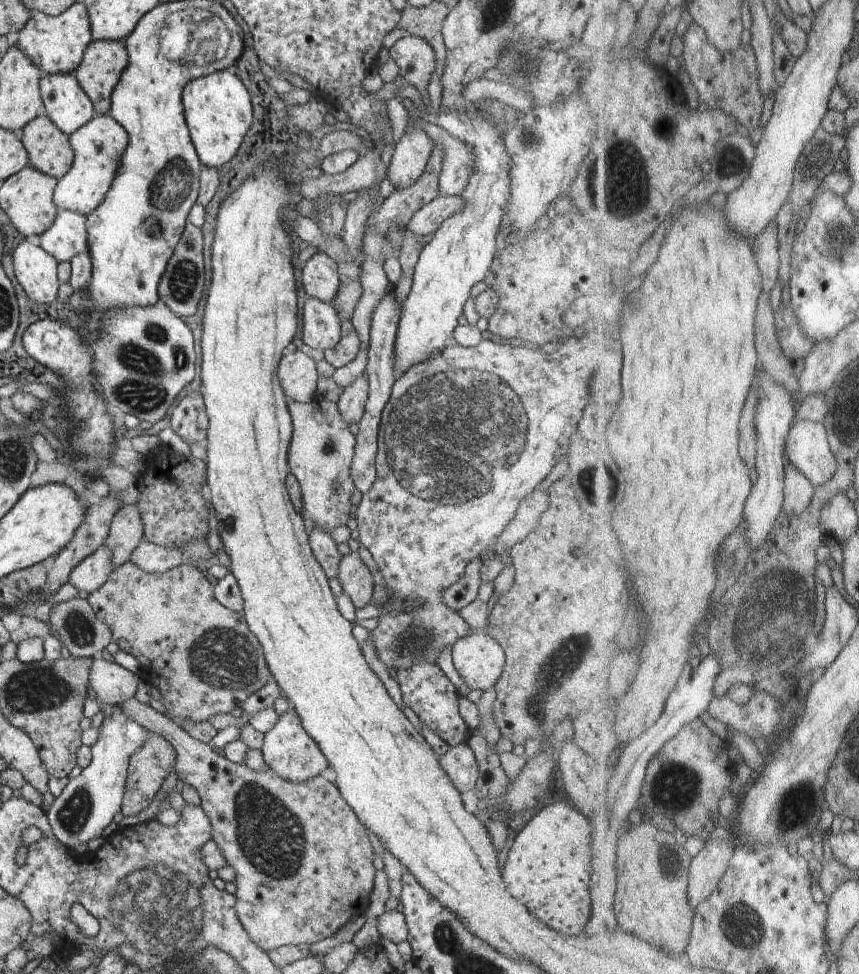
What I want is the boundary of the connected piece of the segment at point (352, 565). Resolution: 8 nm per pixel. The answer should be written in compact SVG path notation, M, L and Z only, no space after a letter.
M351 552L341 558L337 577L343 594L353 602L356 609L370 604L374 584L372 572L359 554Z

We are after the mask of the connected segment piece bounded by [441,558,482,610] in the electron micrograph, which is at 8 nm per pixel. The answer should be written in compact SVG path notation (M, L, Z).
M480 558L468 562L465 573L457 583L443 590L441 599L453 610L460 610L474 602L480 590Z

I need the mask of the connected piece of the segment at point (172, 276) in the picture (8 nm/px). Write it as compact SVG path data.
M188 221L160 279L159 300L179 317L194 316L204 294L204 280L206 278L204 278L204 260L202 260L202 230Z

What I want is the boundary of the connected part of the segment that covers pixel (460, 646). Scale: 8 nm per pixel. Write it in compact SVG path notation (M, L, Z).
M485 631L459 638L452 647L453 664L471 689L494 687L503 673L504 649Z

